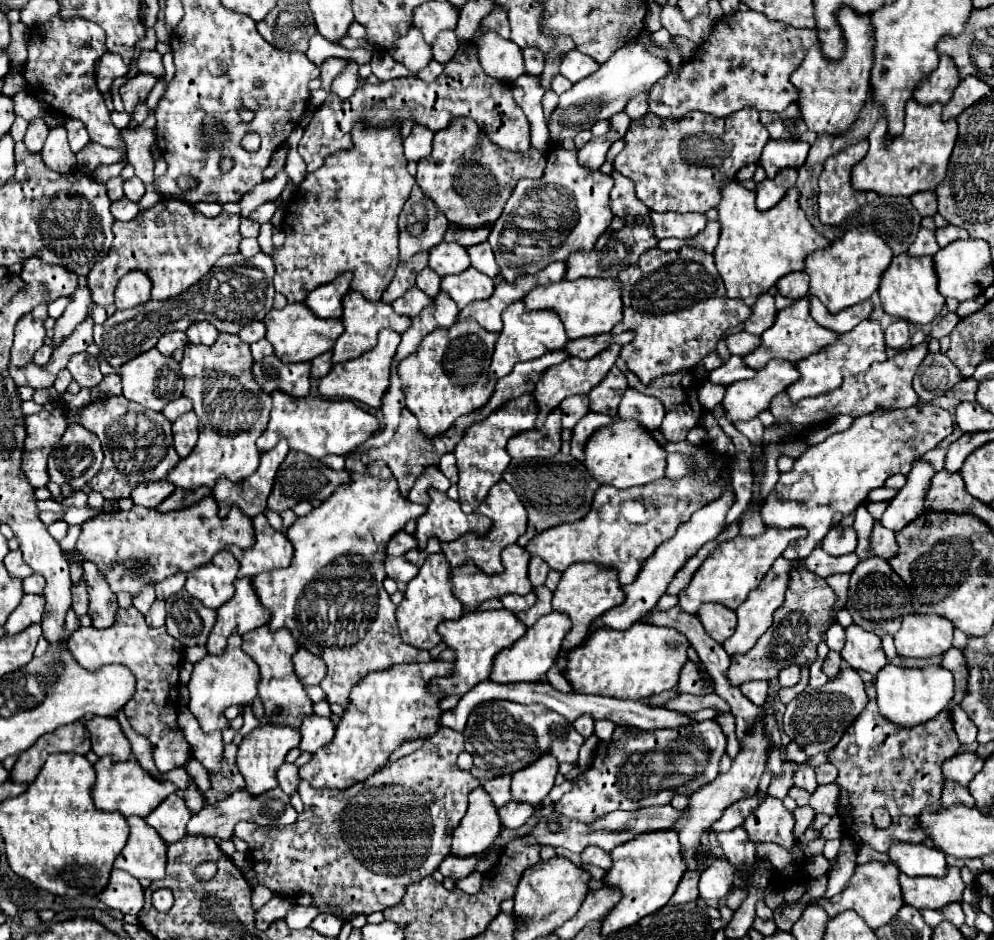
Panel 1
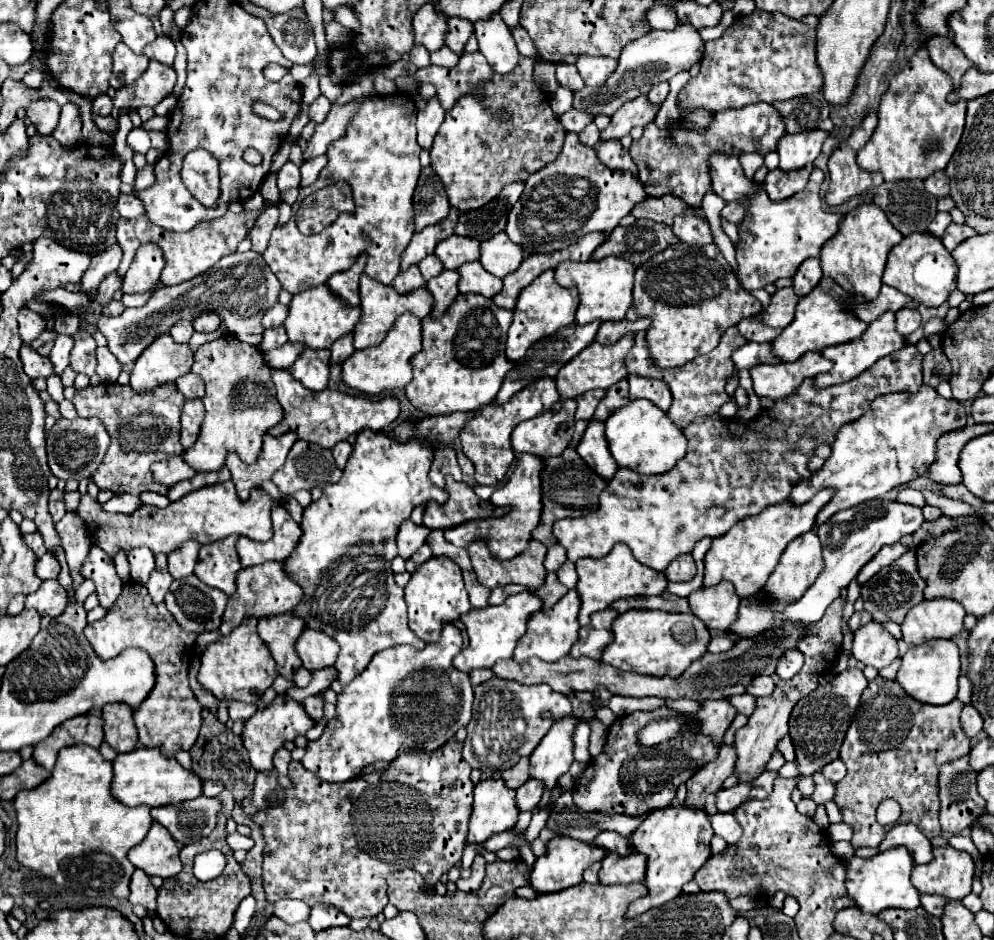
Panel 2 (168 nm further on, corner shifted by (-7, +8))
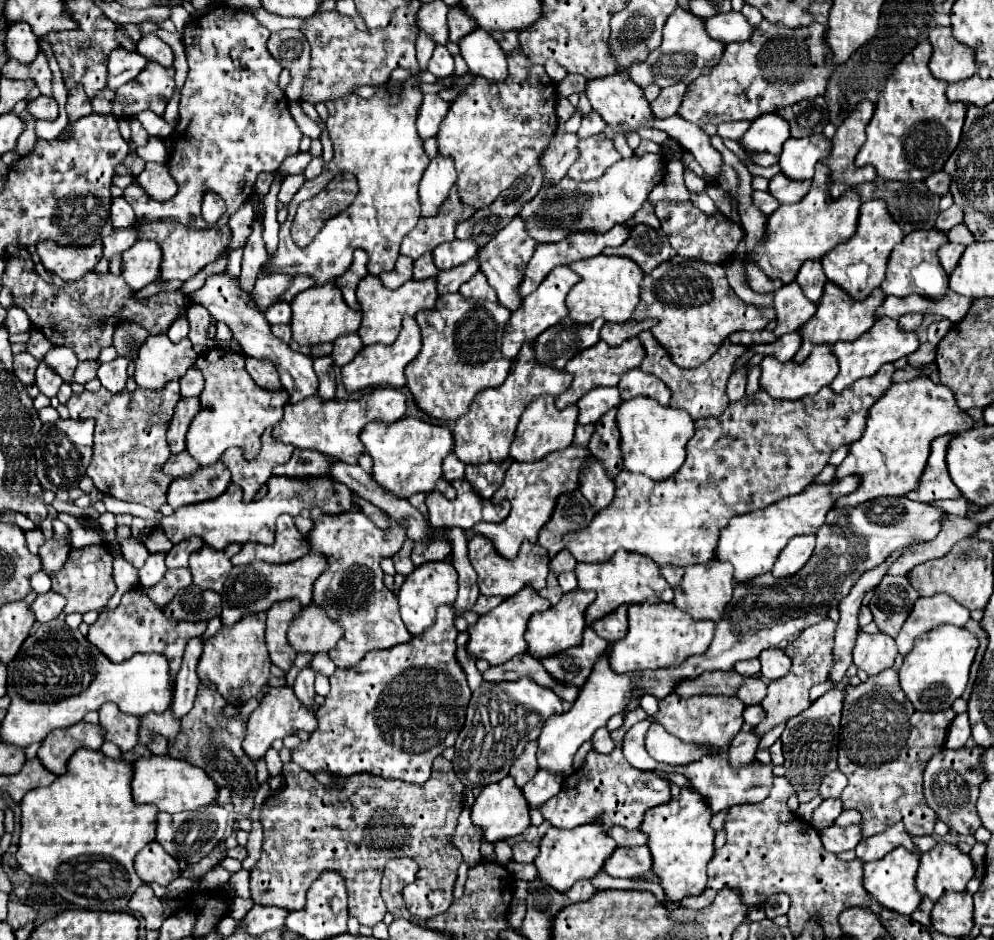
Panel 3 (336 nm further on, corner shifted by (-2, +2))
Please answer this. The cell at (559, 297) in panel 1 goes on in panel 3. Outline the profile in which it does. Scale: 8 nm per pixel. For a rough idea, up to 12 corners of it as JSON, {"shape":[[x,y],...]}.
{"shape":[[597,255],[569,267],[581,277],[569,317],[631,319],[643,271],[627,257]]}

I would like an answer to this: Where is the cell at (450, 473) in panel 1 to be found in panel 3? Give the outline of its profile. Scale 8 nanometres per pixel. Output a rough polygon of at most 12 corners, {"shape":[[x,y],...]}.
{"shape":[[511,459],[503,465],[467,465],[465,479],[477,495],[491,499]]}

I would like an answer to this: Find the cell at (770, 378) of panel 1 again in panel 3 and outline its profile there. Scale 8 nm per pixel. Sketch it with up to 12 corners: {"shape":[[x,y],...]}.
{"shape":[[831,347],[805,363],[759,363],[759,383],[773,399],[801,399],[835,379]]}

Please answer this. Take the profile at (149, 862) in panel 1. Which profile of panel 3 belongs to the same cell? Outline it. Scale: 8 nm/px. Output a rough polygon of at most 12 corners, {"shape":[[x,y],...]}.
{"shape":[[151,841],[135,857],[145,883],[167,887],[179,877],[179,865]]}

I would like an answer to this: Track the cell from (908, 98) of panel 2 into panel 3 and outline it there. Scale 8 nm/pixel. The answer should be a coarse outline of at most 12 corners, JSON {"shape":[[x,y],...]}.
{"shape":[[919,43],[891,73],[857,167],[923,181],[959,143],[963,103]]}

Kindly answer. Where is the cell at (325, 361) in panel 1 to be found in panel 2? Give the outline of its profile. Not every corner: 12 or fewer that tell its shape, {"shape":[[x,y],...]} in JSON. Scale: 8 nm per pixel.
{"shape":[[352,335],[340,337],[330,347],[332,365],[346,361],[354,353]]}

